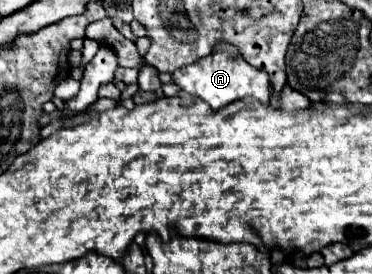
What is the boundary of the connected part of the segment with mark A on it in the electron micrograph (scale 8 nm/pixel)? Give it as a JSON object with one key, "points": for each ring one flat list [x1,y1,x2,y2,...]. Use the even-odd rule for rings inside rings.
{"points":[[218,44,214,48,212,54,196,60,194,64,182,66,172,74,172,82,176,86,180,86,182,90,200,96,204,102,208,102,214,110,244,98,244,96,254,96,256,100,260,100,262,104,270,104,270,82,268,82,268,74,264,70,258,70,254,66,250,66,236,48,232,48,230,44]]}

